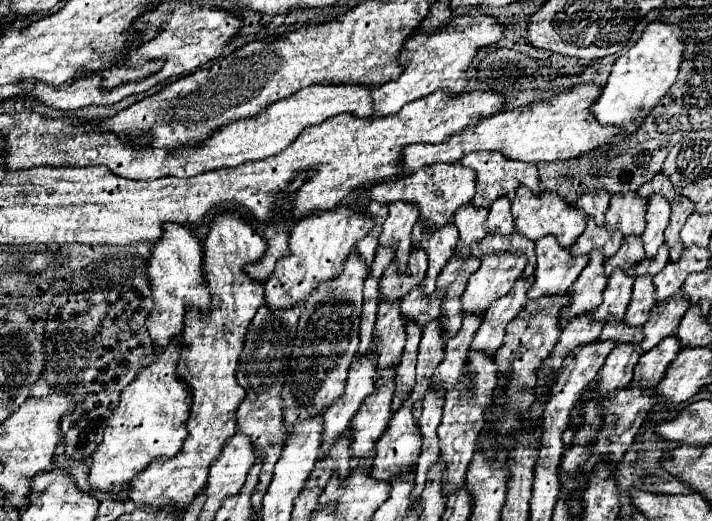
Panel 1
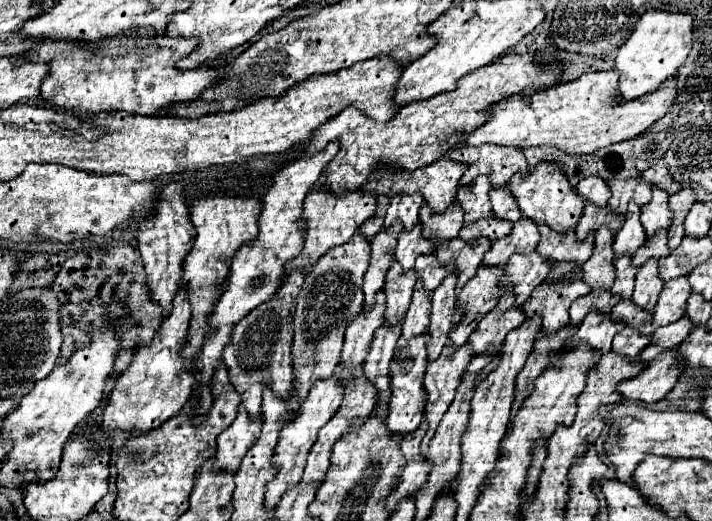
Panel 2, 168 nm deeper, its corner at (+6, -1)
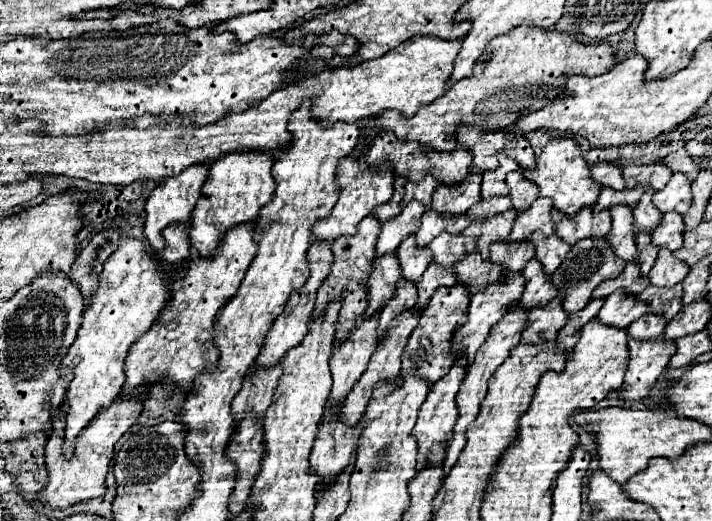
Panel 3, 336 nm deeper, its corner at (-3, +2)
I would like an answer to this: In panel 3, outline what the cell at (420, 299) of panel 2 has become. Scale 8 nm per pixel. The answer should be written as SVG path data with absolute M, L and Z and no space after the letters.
M430 264L426 268L426 272L422 274L422 280L418 282L418 302L416 302L416 310L424 310L424 306L428 306L432 294L442 288L442 286L452 286L456 284L456 274L454 270L444 270L436 264Z

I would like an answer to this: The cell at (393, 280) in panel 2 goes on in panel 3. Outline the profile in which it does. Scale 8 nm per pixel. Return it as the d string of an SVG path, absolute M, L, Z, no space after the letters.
M408 236L398 248L398 260L402 266L402 276L414 284L420 282L420 276L432 262L432 252L428 248L418 248L414 236Z

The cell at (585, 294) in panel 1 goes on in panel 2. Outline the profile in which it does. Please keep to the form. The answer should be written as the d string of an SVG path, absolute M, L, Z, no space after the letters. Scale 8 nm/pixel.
M599 227L595 237L595 249L593 255L583 263L583 275L587 279L587 285L593 289L611 289L615 281L615 269L613 269L613 231L609 227Z

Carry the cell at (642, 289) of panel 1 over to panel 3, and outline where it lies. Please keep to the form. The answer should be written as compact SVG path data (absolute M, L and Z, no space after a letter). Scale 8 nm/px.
M662 248L658 252L658 258L656 258L656 264L654 268L650 270L648 274L648 280L652 286L658 286L658 288L672 288L676 286L678 282L684 280L684 276L688 274L688 266L680 260L676 260L672 256L672 252L668 252L666 248Z

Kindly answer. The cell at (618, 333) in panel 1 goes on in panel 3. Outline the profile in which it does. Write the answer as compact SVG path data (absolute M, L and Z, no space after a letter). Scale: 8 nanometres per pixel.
M648 286L642 294L636 296L638 302L646 302L654 314L664 316L666 320L672 320L680 308L682 308L682 286L672 286L672 288L656 288Z

